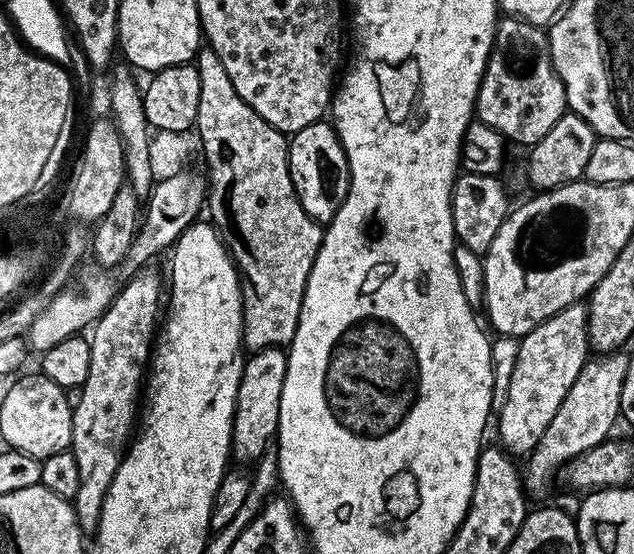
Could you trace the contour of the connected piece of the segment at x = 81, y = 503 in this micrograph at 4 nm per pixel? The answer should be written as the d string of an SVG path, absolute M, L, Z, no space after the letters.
M144 267L131 276L125 285L123 282L119 286L115 299L91 330L90 375L86 375L78 407L72 410L70 448L74 459L78 459L79 472L74 508L81 530L88 535L96 532L104 496L110 491L110 483L126 456L134 433L132 420L138 417L136 400L139 397L141 400L146 366L154 349L154 334L158 329L156 316L162 313L159 275L152 267Z

